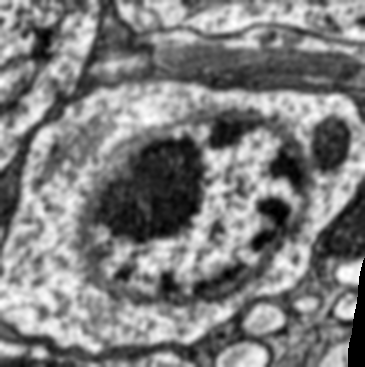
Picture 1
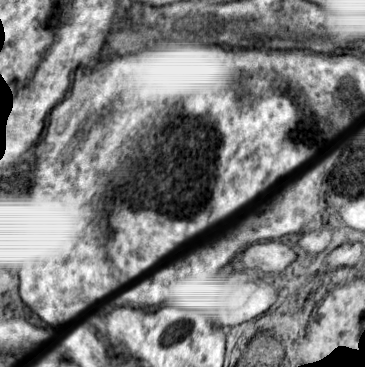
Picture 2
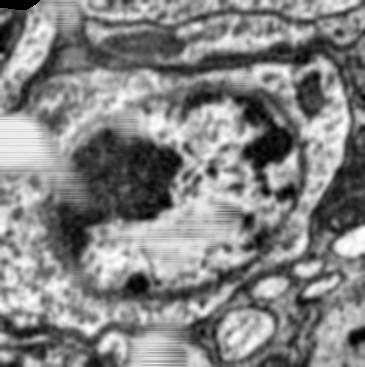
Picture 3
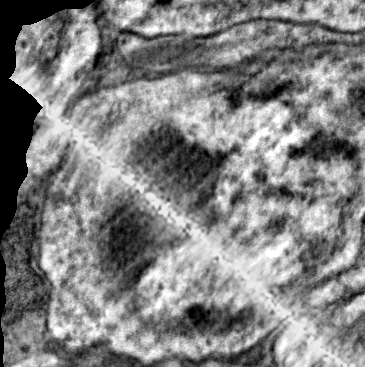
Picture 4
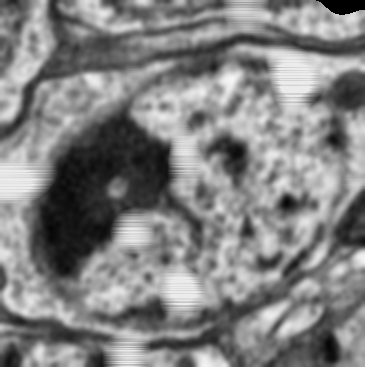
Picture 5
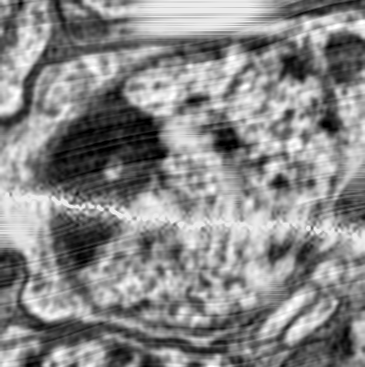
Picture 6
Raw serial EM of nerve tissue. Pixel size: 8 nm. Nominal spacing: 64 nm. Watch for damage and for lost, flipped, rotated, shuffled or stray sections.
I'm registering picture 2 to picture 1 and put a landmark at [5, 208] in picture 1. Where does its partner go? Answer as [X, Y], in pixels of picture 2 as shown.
[28, 188]

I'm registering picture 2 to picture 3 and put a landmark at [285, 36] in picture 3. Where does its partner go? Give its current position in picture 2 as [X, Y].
[322, 29]

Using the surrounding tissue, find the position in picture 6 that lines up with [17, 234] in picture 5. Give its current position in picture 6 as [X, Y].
[40, 218]

